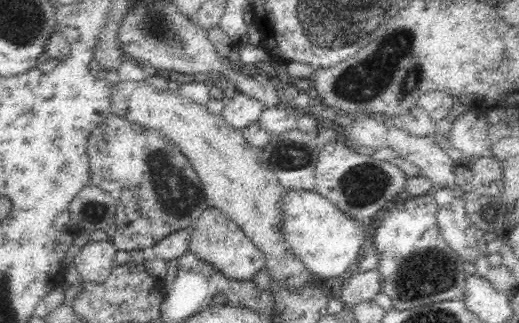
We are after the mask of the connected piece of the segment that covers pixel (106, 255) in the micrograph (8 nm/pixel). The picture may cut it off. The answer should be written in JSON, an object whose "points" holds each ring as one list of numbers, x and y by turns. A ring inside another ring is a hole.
{"points":[[112,241,89,242,75,256,73,265,86,282,106,281,114,267,118,249]]}

